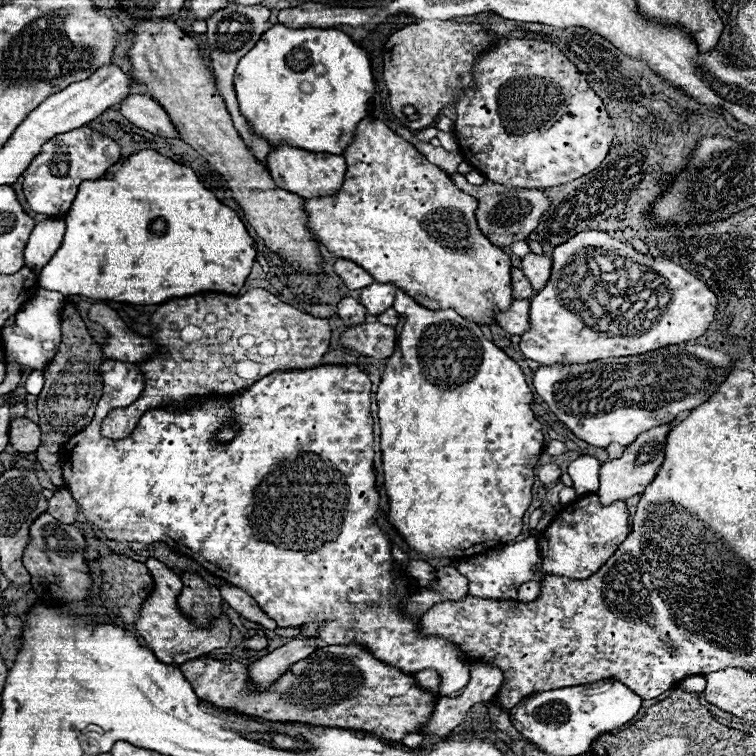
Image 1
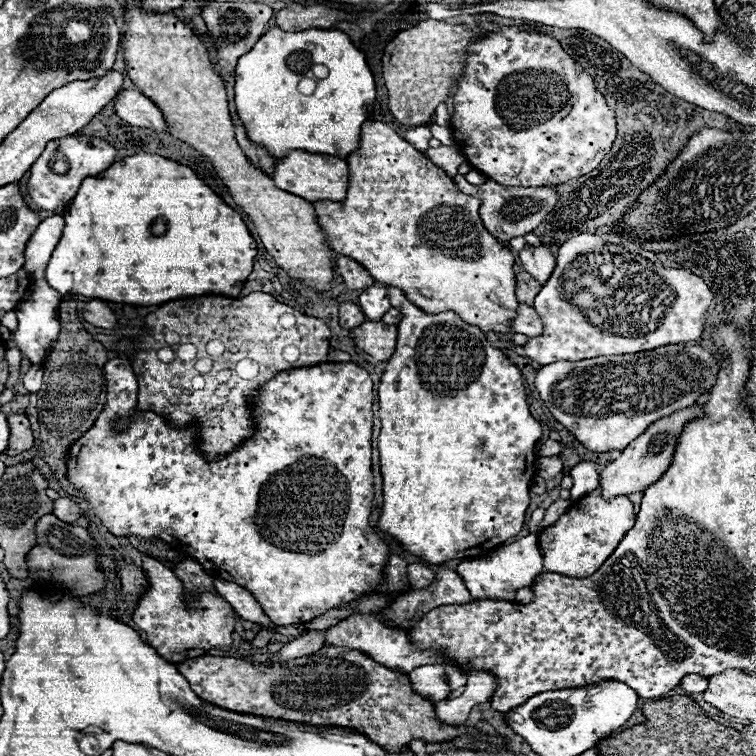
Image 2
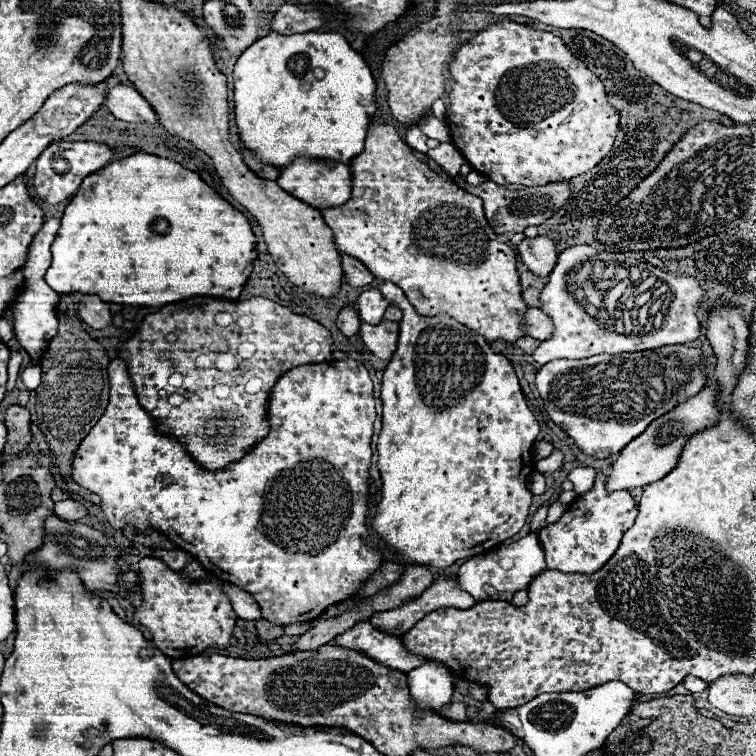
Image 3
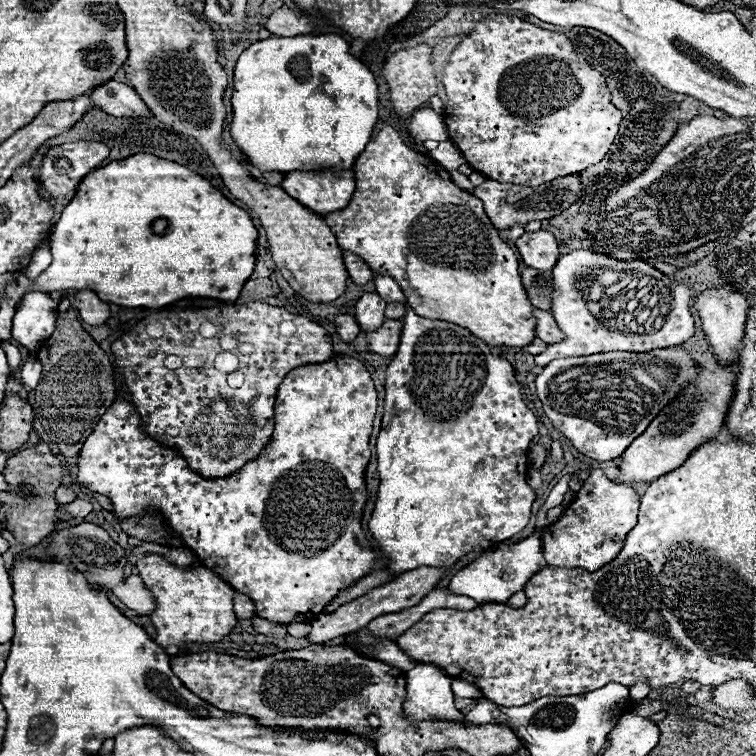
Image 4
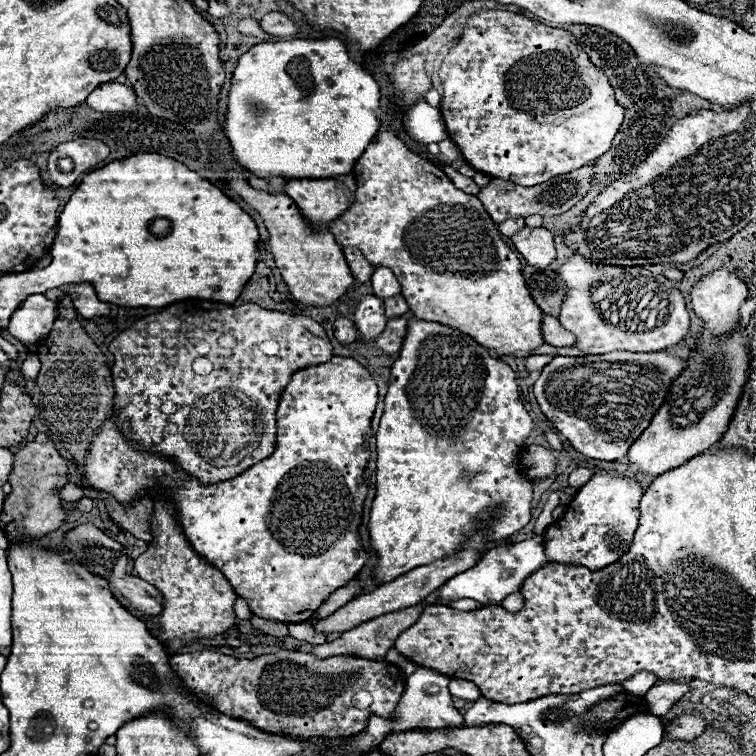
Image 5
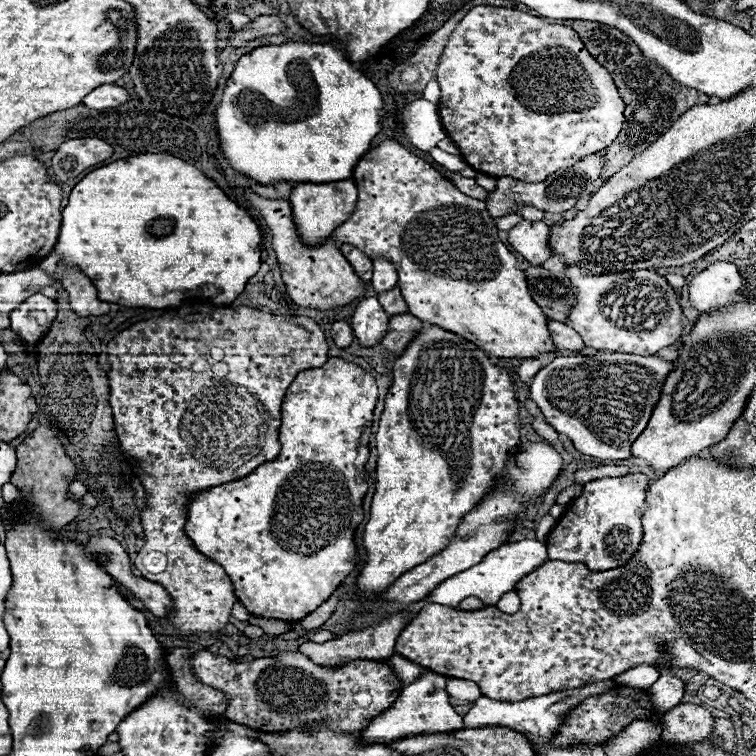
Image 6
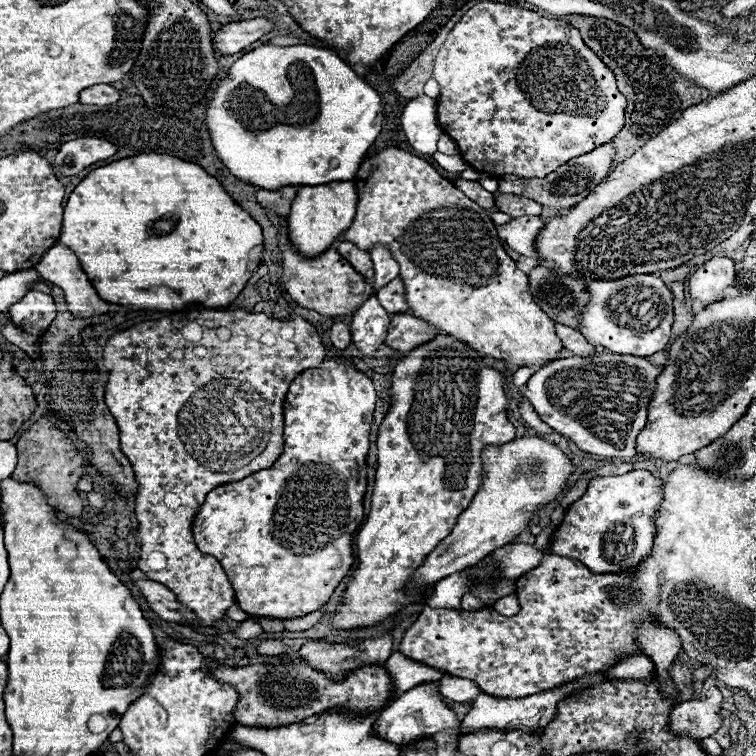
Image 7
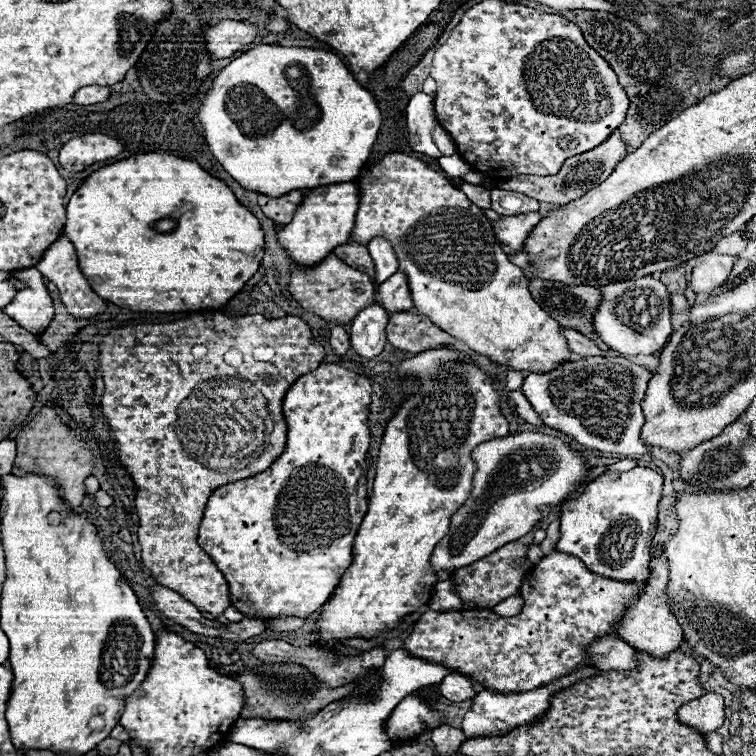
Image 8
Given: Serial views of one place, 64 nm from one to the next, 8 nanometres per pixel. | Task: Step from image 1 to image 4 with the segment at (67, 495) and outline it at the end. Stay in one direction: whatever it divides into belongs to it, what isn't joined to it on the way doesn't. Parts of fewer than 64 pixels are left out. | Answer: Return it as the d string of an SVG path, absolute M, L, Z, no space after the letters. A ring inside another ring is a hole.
M74 500L70 504L62 504L60 510L74 516L74 518L84 518L84 516L88 516L92 512L92 504L88 500Z

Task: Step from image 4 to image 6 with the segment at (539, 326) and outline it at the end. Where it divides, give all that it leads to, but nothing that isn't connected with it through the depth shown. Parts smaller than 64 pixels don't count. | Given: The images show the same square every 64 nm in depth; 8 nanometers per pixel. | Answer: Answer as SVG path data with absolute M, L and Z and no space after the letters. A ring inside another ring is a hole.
M548 320L548 332L550 332L556 348L566 348L566 350L582 350L584 348L582 338L576 334L576 330L568 328L562 322Z

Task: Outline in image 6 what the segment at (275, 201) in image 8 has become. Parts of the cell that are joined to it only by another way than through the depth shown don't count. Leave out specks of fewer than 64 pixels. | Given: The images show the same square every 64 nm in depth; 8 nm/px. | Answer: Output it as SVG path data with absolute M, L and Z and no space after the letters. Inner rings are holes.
M258 182L252 184L252 190L264 198L290 198L292 192L292 184L290 182L274 182L268 186L260 186Z

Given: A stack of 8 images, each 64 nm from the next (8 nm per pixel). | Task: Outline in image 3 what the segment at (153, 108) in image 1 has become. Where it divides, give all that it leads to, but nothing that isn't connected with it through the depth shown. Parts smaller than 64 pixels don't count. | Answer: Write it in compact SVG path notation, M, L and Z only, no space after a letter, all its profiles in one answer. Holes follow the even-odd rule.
M124 84L114 86L108 92L104 106L108 106L108 110L124 122L158 124L158 116L152 110L152 106L144 100L144 96L140 96L140 92L136 92L130 86L124 86Z

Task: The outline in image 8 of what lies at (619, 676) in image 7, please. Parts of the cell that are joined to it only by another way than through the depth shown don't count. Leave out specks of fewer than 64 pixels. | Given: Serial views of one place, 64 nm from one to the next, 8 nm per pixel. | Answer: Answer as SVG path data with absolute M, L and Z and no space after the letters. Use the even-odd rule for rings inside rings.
M616 634L604 642L594 642L588 650L592 650L592 662L596 662L596 668L602 672L630 672L638 668L636 650L632 650L632 646L628 646Z

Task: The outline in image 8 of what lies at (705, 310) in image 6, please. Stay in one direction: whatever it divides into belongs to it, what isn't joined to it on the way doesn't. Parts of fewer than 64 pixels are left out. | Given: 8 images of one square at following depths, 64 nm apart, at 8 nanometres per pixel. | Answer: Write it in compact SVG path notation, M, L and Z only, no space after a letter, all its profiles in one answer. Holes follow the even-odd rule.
M706 252L702 256L702 264L692 270L692 290L698 296L710 296L716 292L716 288L722 288L732 272L734 258L728 254L714 254Z

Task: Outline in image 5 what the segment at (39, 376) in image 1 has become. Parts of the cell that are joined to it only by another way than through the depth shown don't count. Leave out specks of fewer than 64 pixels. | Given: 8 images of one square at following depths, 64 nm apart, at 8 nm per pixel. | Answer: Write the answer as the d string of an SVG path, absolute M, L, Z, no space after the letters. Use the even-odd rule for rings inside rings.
M30 354L24 364L22 364L22 374L30 380L30 382L36 382L38 378L38 372L40 372L40 360L36 354Z

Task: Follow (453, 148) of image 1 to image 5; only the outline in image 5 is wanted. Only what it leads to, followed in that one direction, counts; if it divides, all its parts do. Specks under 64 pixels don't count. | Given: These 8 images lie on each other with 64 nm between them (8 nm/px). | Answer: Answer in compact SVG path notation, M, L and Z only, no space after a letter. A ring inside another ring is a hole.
M418 102L418 106L408 108L406 118L408 118L408 124L406 124L408 134L424 146L428 146L430 142L442 142L448 138L440 110L432 108L428 102Z

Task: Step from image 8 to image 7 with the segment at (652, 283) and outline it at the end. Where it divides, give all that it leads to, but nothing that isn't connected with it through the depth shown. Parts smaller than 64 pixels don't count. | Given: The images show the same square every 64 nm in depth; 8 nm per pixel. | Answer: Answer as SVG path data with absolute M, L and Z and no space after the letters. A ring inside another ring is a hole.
M638 274L616 280L588 280L590 294L584 310L578 316L578 332L592 344L604 346L616 354L652 356L668 348L672 340L674 304L672 292L654 274Z

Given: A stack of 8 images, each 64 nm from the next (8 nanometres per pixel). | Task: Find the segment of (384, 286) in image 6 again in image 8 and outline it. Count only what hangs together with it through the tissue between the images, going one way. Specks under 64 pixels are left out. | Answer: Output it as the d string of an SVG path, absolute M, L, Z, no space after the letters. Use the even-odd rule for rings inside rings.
M374 238L370 244L368 244L368 250L370 250L370 256L376 264L376 284L382 284L386 282L392 274L398 272L398 260L396 260L396 254L392 252L392 246L386 238Z

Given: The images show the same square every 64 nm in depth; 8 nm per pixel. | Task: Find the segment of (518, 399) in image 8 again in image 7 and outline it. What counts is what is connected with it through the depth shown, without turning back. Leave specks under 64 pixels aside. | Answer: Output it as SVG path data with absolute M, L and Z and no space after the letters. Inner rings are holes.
M520 402L520 412L522 412L522 418L540 434L540 436L548 436L548 434L554 434L554 430L550 426L546 426L540 416L534 412L534 408L528 404L528 402Z

